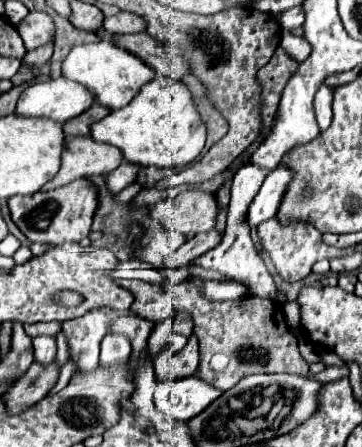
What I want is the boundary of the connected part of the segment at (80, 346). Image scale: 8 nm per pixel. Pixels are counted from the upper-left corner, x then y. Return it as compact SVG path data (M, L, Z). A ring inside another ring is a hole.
M97 310L97 312L87 312L81 318L63 322L63 332L67 334L67 340L69 340L71 358L77 360L79 370L92 372L95 368L99 368L101 340L105 334L109 334L107 322L121 314L129 316L131 312L129 310L125 312Z

